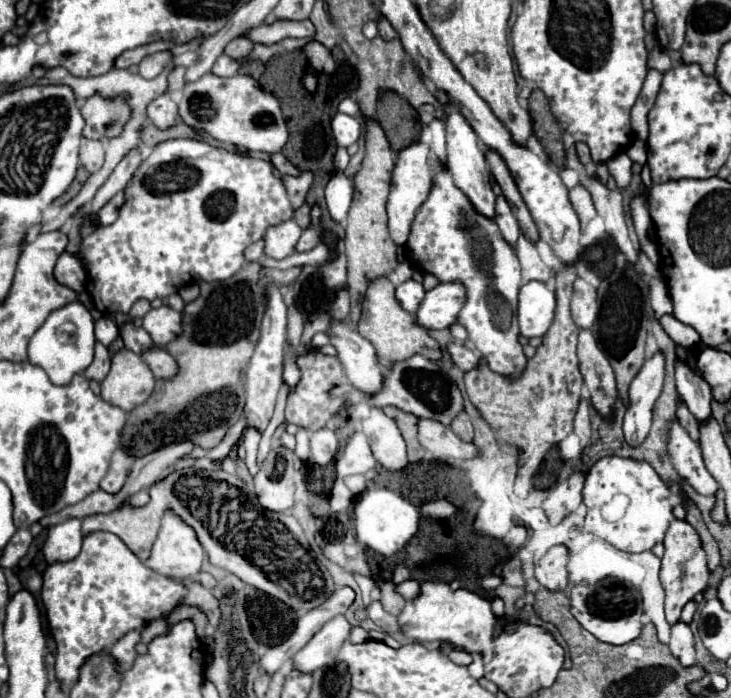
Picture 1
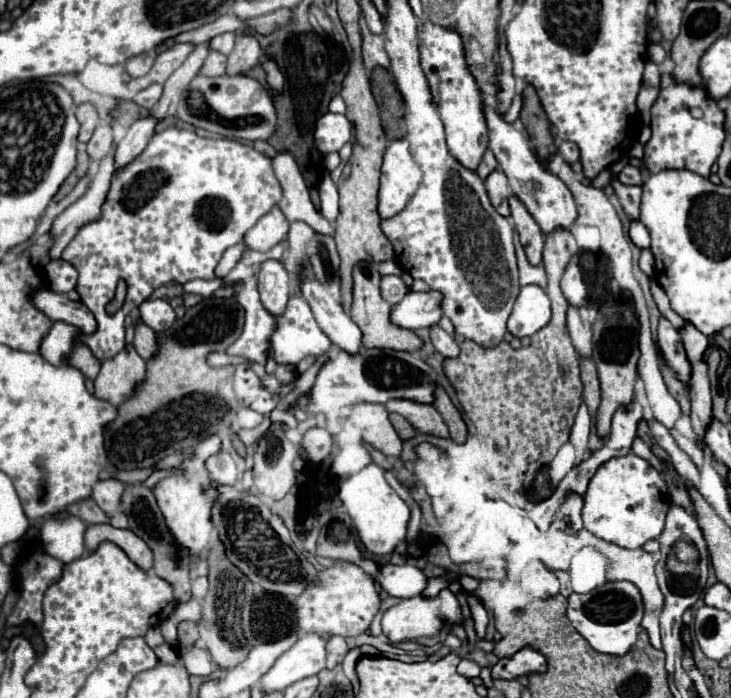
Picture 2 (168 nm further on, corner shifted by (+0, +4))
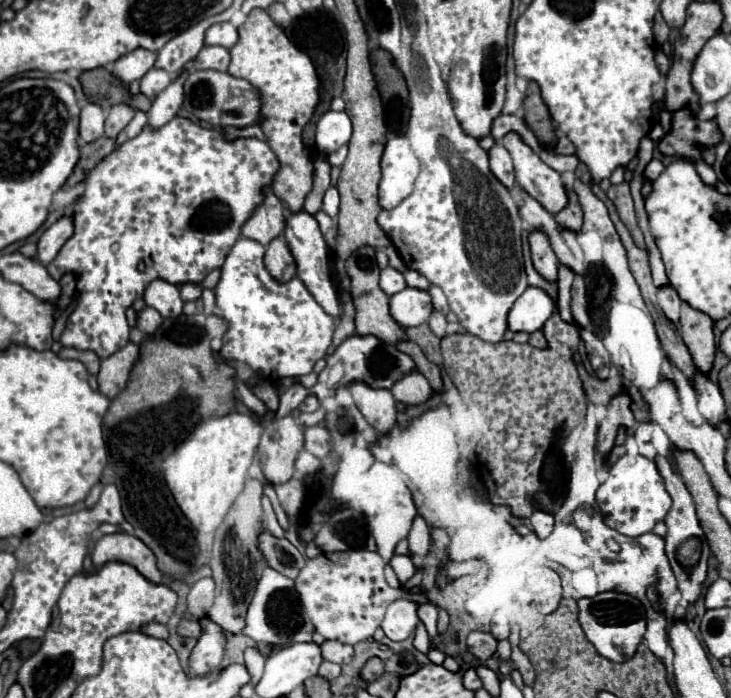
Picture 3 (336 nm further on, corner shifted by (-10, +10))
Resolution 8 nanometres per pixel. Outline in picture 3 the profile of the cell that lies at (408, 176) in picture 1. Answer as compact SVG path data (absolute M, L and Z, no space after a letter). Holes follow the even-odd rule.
M392 134L382 154L382 178L378 184L378 202L384 210L398 206L410 192L420 174L420 162L412 154L404 136Z

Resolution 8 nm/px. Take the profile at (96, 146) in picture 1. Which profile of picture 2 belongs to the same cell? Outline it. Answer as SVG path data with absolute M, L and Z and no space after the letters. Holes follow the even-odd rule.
M108 124L96 126L96 130L94 130L90 142L86 144L86 152L88 152L90 160L98 162L98 160L102 160L104 156L108 156L110 150L112 150L112 142L114 142L112 126L108 126Z

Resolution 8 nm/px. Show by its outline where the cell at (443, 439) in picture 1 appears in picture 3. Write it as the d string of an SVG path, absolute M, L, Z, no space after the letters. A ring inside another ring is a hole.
M412 370L402 380L398 380L390 388L390 392L398 402L402 402L406 406L408 404L422 404L426 398L432 396L432 388L430 388L428 380L418 370Z

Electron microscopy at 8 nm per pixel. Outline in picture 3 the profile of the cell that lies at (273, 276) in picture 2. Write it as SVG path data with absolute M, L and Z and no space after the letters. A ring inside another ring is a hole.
M282 236L274 238L268 244L266 254L264 254L264 264L266 264L268 272L280 282L286 282L288 278L296 276L296 262L294 262L294 258L292 258Z

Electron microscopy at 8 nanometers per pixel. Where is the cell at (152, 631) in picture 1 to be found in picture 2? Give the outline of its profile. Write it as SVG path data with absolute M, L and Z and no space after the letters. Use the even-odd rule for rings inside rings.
M154 626L154 628L150 628L150 630L146 632L144 640L146 640L146 644L148 644L150 648L164 644L164 636L162 636L162 632L160 632L160 626Z

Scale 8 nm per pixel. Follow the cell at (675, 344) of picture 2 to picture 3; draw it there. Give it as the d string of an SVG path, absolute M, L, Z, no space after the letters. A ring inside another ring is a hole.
M664 284L664 286L658 288L658 306L662 308L662 312L666 314L668 320L678 324L678 318L680 318L680 298L678 298L674 286Z

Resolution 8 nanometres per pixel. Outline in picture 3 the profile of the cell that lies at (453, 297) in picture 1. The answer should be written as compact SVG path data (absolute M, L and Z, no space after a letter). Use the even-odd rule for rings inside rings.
M404 288L390 296L390 314L402 328L420 326L428 320L428 314L432 314L430 294L418 288Z

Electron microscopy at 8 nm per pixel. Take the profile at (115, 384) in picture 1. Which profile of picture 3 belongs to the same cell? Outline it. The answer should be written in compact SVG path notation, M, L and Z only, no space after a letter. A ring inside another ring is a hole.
M128 342L112 356L104 358L100 362L98 372L98 390L108 398L114 398L120 390L124 390L136 358L138 358L138 346L132 342Z

